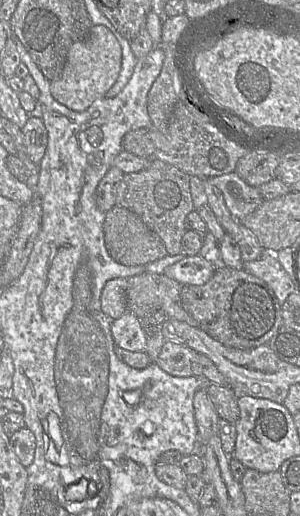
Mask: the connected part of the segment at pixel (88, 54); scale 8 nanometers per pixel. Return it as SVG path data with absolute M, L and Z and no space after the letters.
M93 25L88 37L69 49L60 79L50 84L51 95L73 111L85 111L95 100L105 98L119 76L121 64L122 49L115 36L107 27Z

